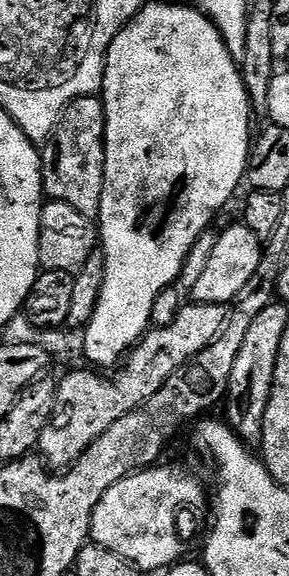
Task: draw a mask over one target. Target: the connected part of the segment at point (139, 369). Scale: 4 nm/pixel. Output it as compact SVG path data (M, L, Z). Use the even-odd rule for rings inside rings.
M182 303L170 324L150 327L112 375L85 367L60 377L57 380L57 397L55 410L51 410L51 422L37 443L46 465L53 470L73 467L73 463L112 424L123 418L123 414L131 414L143 406L147 398L159 394L167 378L171 378L171 374L175 374L183 362L195 358L199 350L211 346L211 342L215 342L217 335L224 330L226 319L226 309L220 304ZM109 376L113 376L113 380Z

